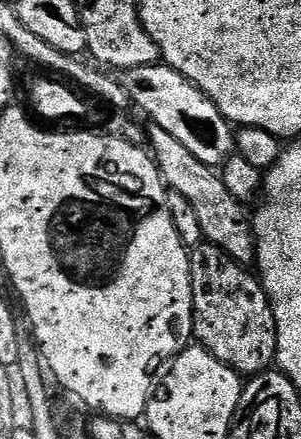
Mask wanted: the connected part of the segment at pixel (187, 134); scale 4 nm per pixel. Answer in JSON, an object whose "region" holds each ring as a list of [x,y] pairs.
{"region":[[[158,63],[147,67],[131,67],[122,69],[116,74],[124,91],[134,106],[142,109],[152,124],[163,127],[167,135],[179,139],[195,159],[205,165],[222,166],[235,153],[235,129],[228,119],[221,114],[219,107],[199,91],[179,71],[169,65]]]}

